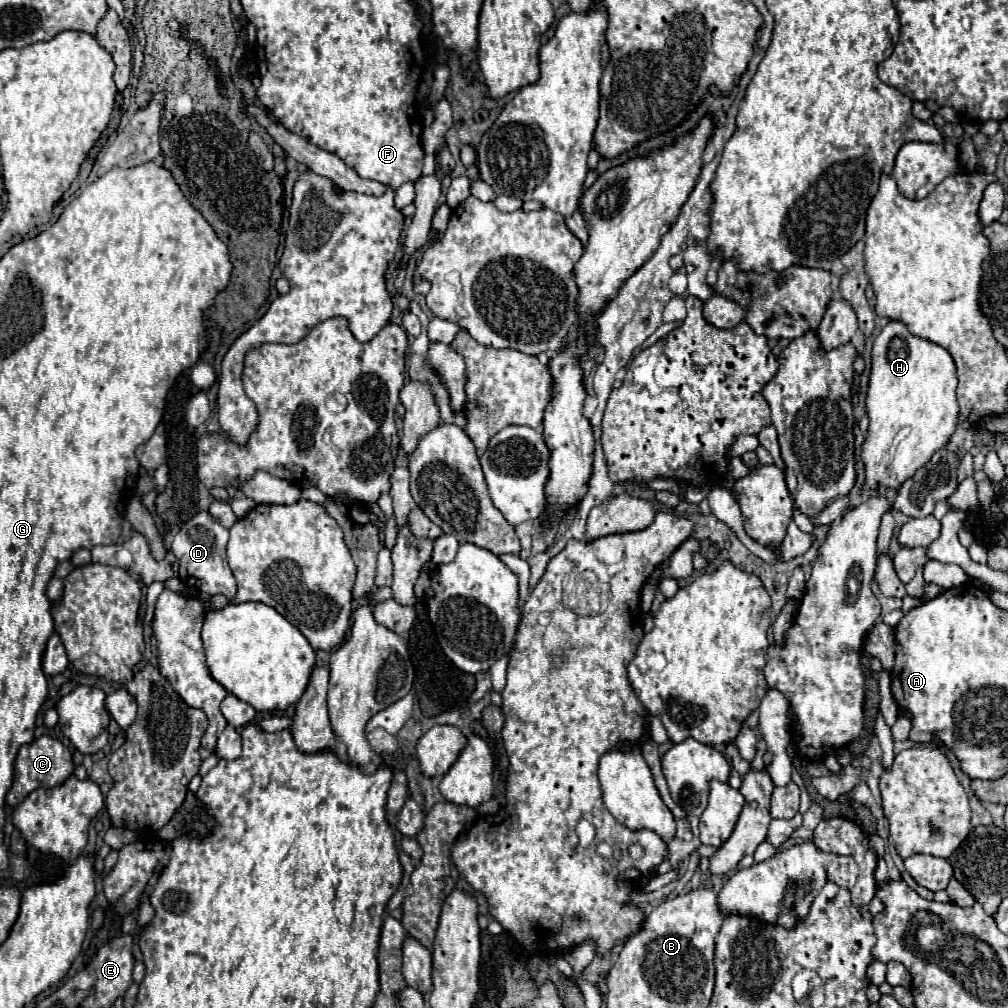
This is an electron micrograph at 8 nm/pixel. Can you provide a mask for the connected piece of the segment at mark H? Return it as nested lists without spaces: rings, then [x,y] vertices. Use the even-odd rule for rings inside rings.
[[[890,321],[886,327],[882,327],[880,335],[876,335],[874,339],[874,349],[872,349],[872,373],[870,373],[870,385],[868,385],[868,395],[866,395],[866,411],[868,411],[868,419],[870,419],[870,427],[868,427],[868,437],[862,445],[862,459],[864,459],[864,465],[866,465],[866,485],[862,491],[866,489],[874,489],[878,485],[886,485],[886,487],[900,487],[910,475],[914,475],[914,471],[918,467],[922,467],[922,463],[926,463],[930,459],[930,455],[934,455],[934,451],[938,451],[942,445],[946,445],[950,441],[950,435],[954,433],[956,429],[956,423],[958,423],[958,403],[956,403],[956,385],[958,385],[958,379],[956,379],[956,365],[954,365],[954,359],[952,355],[932,343],[932,341],[926,341],[922,337],[916,337],[908,331],[908,327],[902,323],[902,321]]]

